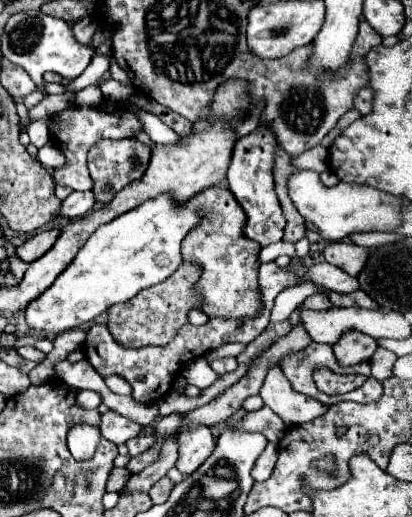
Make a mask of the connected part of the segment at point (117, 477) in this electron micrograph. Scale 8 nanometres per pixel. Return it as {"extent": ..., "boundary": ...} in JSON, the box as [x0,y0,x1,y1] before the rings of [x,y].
{"extent":[105,467,129,491],"boundary":[[[115,467],[115,469],[109,473],[105,491],[121,491],[121,489],[125,487],[127,479],[129,479],[129,471],[127,471],[127,469],[117,469],[117,467]]]}

